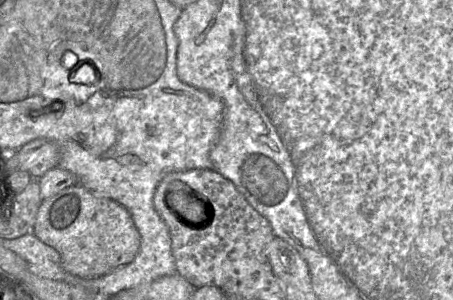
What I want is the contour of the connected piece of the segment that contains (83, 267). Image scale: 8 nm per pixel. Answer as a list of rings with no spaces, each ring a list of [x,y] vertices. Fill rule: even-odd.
[[[83,185],[69,186],[55,195],[44,199],[38,210],[33,234],[43,243],[60,254],[62,267],[72,275],[83,279],[93,279],[122,267],[136,257],[141,236],[129,211],[118,202],[95,195]]]

